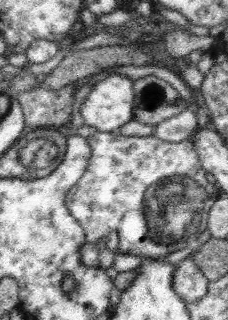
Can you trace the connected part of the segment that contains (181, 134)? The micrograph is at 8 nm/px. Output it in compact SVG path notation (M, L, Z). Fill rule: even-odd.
M188 108L175 115L175 117L169 117L169 119L161 121L161 123L157 123L153 136L168 142L191 139L193 133L200 128L197 122L199 119L195 114L191 108Z

